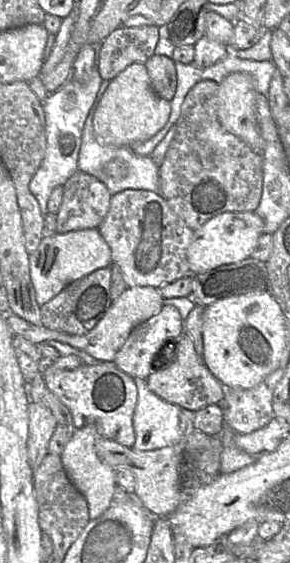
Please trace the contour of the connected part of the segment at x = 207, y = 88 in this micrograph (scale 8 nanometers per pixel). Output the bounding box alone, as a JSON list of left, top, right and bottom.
[159,80,263,231]

